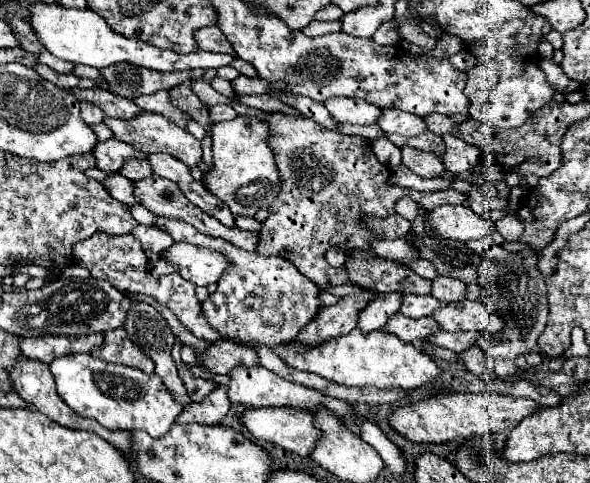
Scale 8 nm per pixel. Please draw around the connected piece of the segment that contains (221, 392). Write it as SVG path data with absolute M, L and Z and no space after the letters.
M217 385L209 395L199 403L189 403L185 411L179 415L177 423L199 423L199 425L217 425L231 403L227 399L227 385Z

